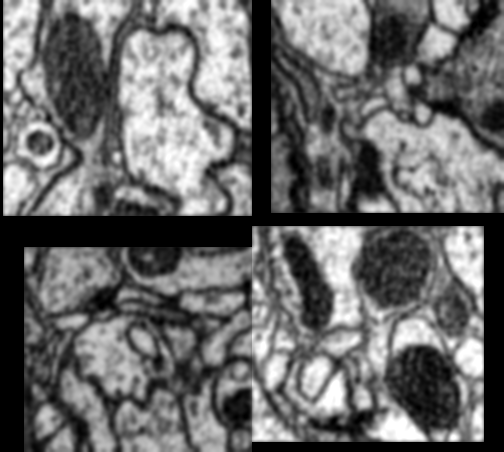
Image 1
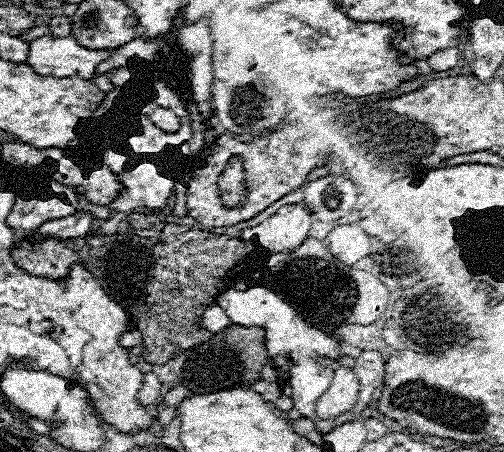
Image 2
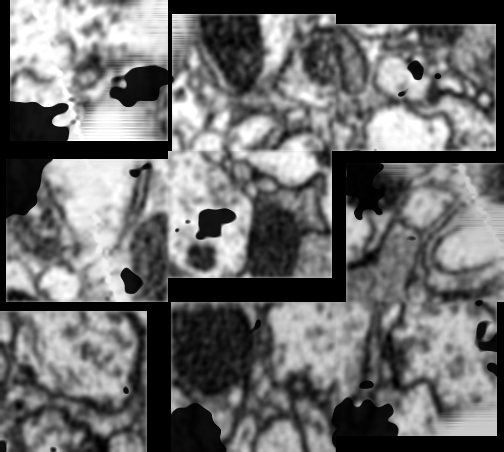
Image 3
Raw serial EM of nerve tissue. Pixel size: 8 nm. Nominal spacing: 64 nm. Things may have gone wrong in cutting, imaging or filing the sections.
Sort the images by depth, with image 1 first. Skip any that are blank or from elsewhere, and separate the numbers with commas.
1, 2, 3

